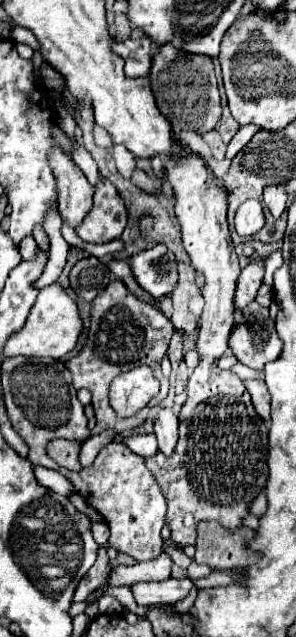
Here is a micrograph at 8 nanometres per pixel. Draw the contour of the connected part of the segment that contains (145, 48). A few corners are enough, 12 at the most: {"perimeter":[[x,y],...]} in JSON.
{"perimeter":[[148,37],[114,43],[128,77],[146,77],[152,63]]}

